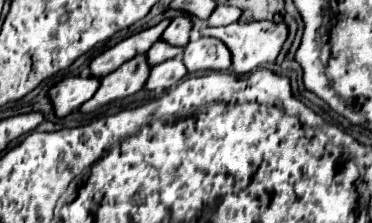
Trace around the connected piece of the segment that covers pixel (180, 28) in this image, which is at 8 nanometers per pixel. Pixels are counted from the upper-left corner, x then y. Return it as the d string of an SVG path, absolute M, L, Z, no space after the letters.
M178 16L170 22L170 26L164 30L162 34L162 40L168 42L170 46L180 46L184 48L188 44L188 36L190 36L190 28L192 28L192 22L188 16Z

